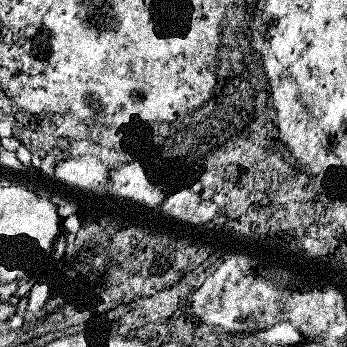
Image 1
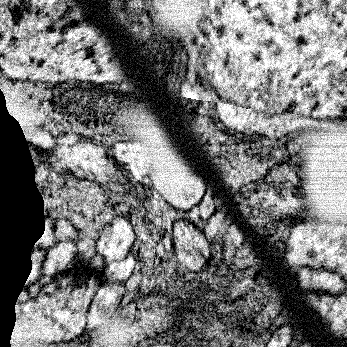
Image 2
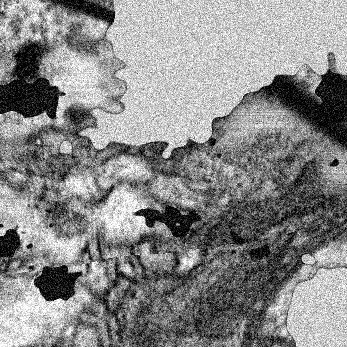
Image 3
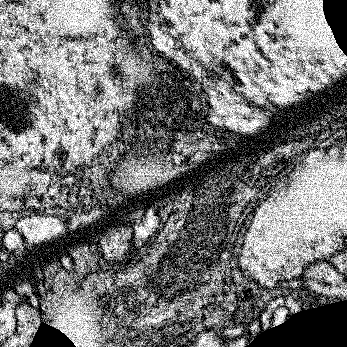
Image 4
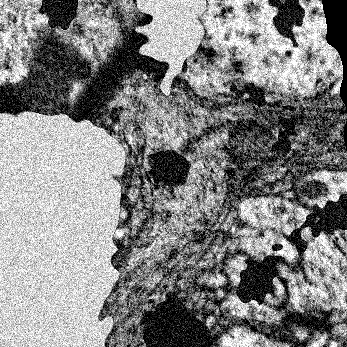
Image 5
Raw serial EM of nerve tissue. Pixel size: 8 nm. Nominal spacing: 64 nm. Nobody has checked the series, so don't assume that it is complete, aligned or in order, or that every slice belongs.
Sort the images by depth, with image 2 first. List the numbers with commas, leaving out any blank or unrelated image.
2, 5, 4, 3, 1

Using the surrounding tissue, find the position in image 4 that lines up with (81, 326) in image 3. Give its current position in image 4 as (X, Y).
(20, 310)

